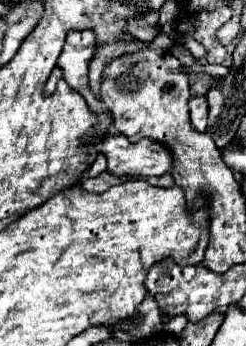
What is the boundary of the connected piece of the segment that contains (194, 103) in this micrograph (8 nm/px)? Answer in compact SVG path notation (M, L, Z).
M192 97L190 99L190 121L196 131L206 129L206 117L208 117L208 103L204 97Z

